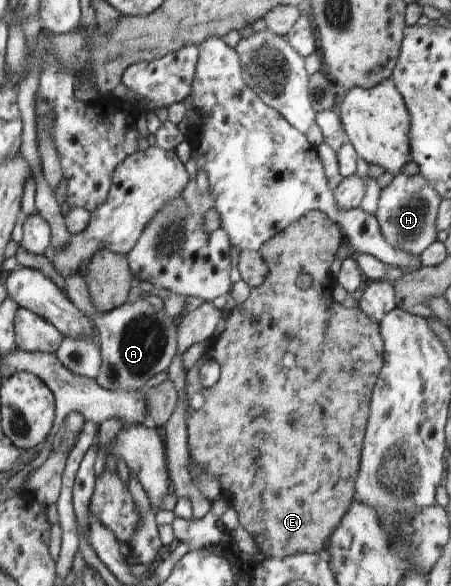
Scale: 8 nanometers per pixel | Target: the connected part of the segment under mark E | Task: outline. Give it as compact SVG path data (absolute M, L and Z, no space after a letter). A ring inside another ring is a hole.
M319 210L306 213L294 224L288 225L281 233L266 241L259 248L258 252L263 256L265 263L268 265L267 277L259 287L251 288L245 303L236 306L230 312L223 332L218 338L212 340L212 343L207 347L201 358L193 367L186 371L184 390L186 391L187 401L189 402L195 393L201 393L204 397L204 405L200 409L195 410L190 408L189 404L186 407L185 421L188 431L188 448L191 462L219 480L223 498L226 501L230 501L231 507L237 512L240 525L254 537L259 551L263 552L266 559L280 560L287 556L304 554L305 552L308 554L324 554L331 533L334 532L336 525L342 520L342 517L354 501L355 480L360 468L362 443L368 417L370 416L371 397L369 395L371 395L380 369L383 367L385 355L384 343L378 322L371 321L371 318L366 316L361 310L343 307L333 299L332 291L336 281L329 267L333 263L337 248L343 242L345 242L345 237L342 229L335 222L332 222L327 217L327 214ZM301 273L311 275L313 284L311 284L309 291L305 291L295 284L295 279ZM209 359L217 361L220 365L221 375L219 381L213 387L205 389L199 383L199 370Z

